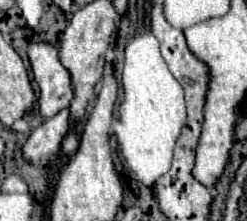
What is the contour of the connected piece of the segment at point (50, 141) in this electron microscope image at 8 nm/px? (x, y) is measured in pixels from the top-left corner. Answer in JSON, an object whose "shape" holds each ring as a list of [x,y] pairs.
{"shape":[[[62,109],[58,115],[46,119],[38,125],[28,141],[24,143],[22,151],[30,163],[40,163],[44,157],[50,157],[60,151],[62,139],[70,131],[70,109]]]}

